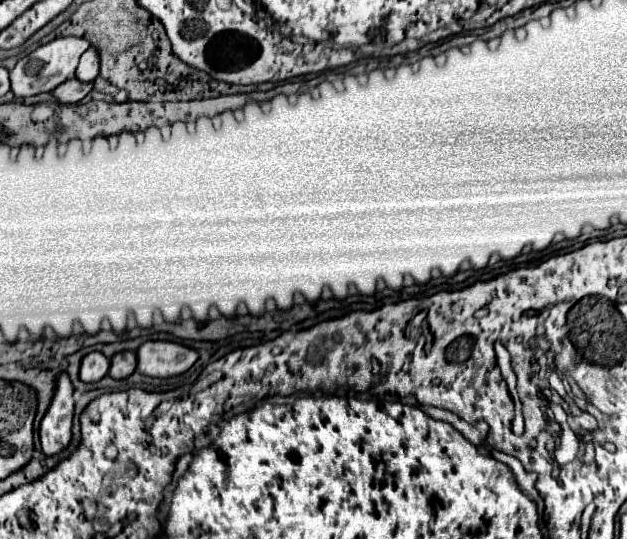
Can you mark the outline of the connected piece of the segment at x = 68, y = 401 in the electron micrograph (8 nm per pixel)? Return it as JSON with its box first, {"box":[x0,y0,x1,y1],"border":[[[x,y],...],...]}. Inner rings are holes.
{"box":[40,374,74,456],"border":[[[66,374],[58,376],[52,404],[40,426],[40,442],[46,456],[60,454],[72,440],[72,418],[74,418],[74,386]]]}

